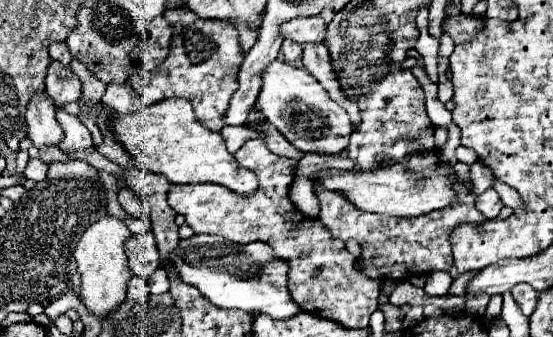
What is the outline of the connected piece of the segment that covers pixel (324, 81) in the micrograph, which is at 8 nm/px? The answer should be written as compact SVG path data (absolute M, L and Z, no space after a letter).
M307 44L303 48L303 68L317 78L317 82L327 90L327 94L339 104L343 106L347 112L349 112L349 118L353 122L355 128L359 128L359 120L361 120L361 114L359 114L359 106L355 102L351 102L343 90L341 90L341 84L335 76L335 70L331 66L331 58L329 58L329 50L325 44Z

